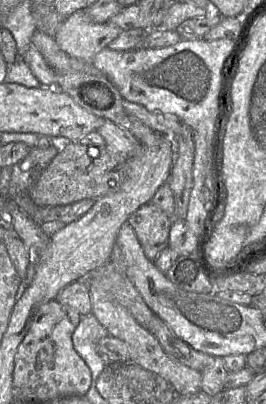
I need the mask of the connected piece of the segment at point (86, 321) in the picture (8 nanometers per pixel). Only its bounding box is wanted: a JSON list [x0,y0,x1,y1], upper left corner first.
[72,314,108,380]

